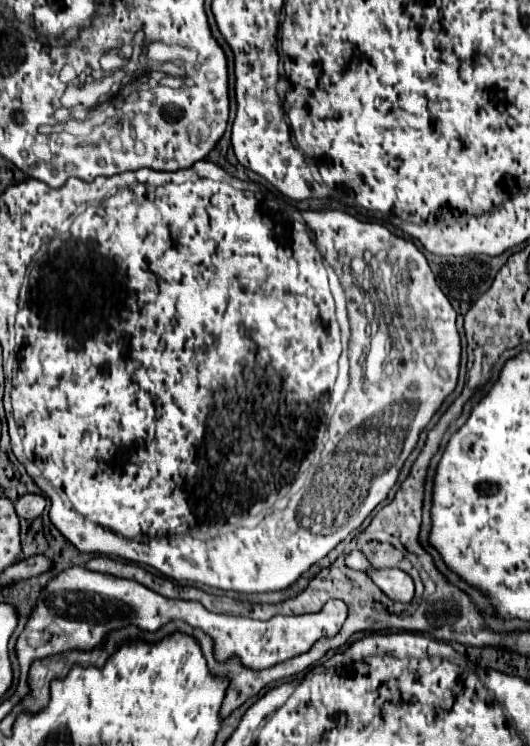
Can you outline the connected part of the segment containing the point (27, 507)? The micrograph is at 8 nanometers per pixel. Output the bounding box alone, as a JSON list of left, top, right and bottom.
[16,493,46,519]

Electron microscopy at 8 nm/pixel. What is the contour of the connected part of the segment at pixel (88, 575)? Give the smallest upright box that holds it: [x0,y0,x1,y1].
[16,567,348,671]

